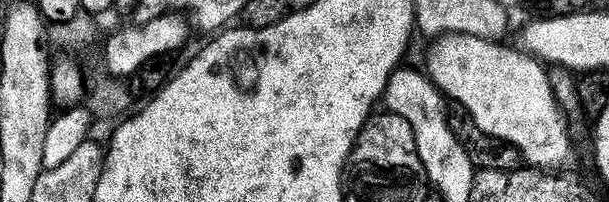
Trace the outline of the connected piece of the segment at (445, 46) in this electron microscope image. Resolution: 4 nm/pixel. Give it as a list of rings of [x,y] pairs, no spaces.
[[[451,32],[439,36],[431,44],[434,45],[426,56],[425,71],[439,92],[449,97],[451,101],[454,99],[456,103],[466,107],[465,115],[473,120],[474,125],[480,130],[484,130],[484,134],[494,136],[497,140],[517,148],[521,159],[527,165],[537,166],[542,170],[558,170],[561,169],[558,168],[561,164],[569,162],[570,132],[566,129],[568,120],[558,107],[550,85],[550,76],[544,70],[546,68],[534,56],[517,47],[509,48],[506,42],[485,40],[463,32]]]

